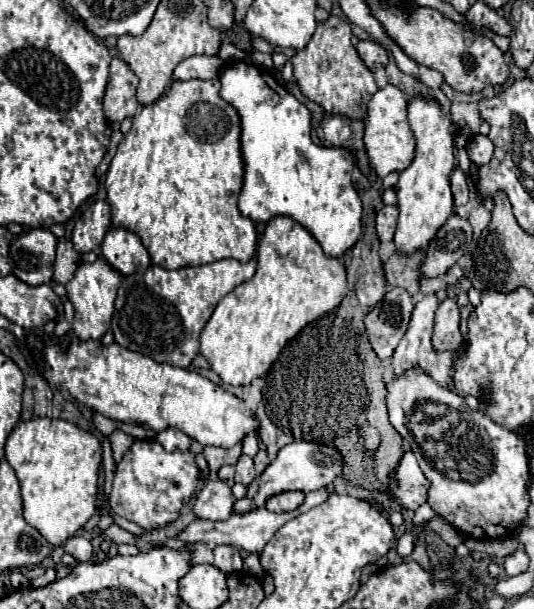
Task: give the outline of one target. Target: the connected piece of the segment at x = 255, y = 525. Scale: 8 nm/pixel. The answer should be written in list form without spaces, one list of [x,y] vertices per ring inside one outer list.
[[[318,489],[318,491],[310,491],[306,493],[306,499],[300,507],[296,507],[294,511],[286,511],[286,513],[274,513],[274,511],[268,511],[266,507],[258,507],[258,509],[252,509],[252,511],[246,511],[246,513],[234,513],[230,519],[226,521],[204,521],[204,519],[196,519],[194,523],[190,523],[190,527],[178,535],[178,539],[182,543],[206,543],[210,547],[218,547],[218,545],[232,545],[232,547],[242,547],[250,553],[262,553],[264,545],[272,539],[274,531],[278,527],[282,527],[286,521],[298,517],[300,513],[306,513],[308,509],[324,503],[328,497],[330,497],[330,489]]]

